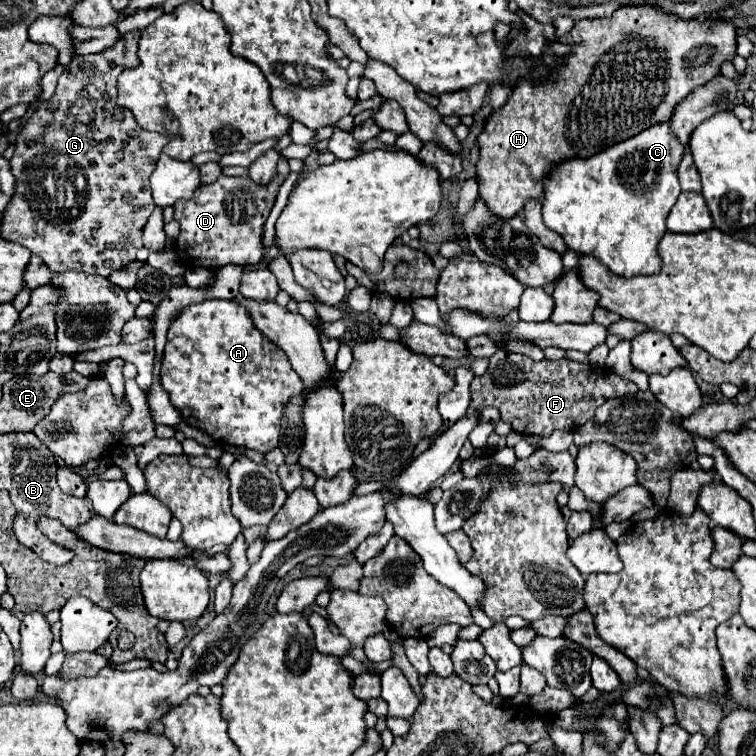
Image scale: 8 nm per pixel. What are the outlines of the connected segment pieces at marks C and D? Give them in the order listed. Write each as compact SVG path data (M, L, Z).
M670 121L656 123L650 131L642 131L632 139L618 143L588 159L568 159L550 171L544 185L542 213L544 223L556 231L564 243L578 255L592 255L600 259L612 273L632 277L632 275L654 275L662 267L658 257L658 243L666 235L666 217L674 207L678 195L682 193L676 167L680 165L686 147L672 135Z
M276 175L268 185L258 185L250 177L220 177L216 183L202 185L196 189L190 201L176 203L174 219L180 223L180 235L174 239L176 255L186 267L206 267L216 269L226 263L240 263L240 265L258 265L262 259L262 229L268 219L268 213L276 201L278 187L282 185L282 177Z

